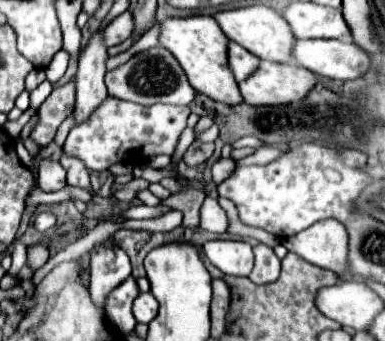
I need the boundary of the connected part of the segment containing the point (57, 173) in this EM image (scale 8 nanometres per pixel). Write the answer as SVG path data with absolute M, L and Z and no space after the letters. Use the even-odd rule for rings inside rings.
M45 159L39 167L39 181L37 183L43 191L59 191L65 187L65 169L59 163Z

